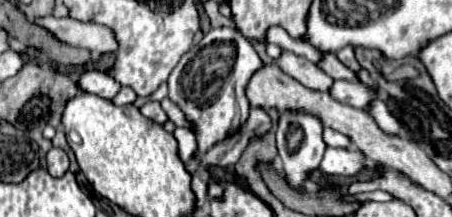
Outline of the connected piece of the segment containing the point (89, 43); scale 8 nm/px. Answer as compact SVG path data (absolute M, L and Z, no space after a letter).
M43 17L43 19L35 19L35 23L43 25L57 39L69 45L89 49L95 59L99 59L103 53L115 53L115 49L119 47L119 43L113 39L111 29L93 21L85 23L85 21L75 21L73 17L65 17L65 19Z

